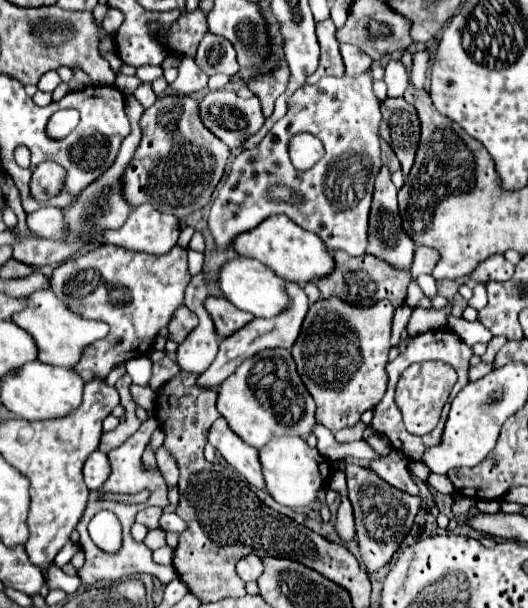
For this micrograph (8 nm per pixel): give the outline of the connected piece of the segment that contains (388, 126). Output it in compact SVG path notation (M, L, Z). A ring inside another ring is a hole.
M388 99L382 103L382 127L380 135L382 139L392 147L396 153L402 173L410 173L414 165L414 153L418 149L418 137L420 137L420 121L416 109L404 99Z

